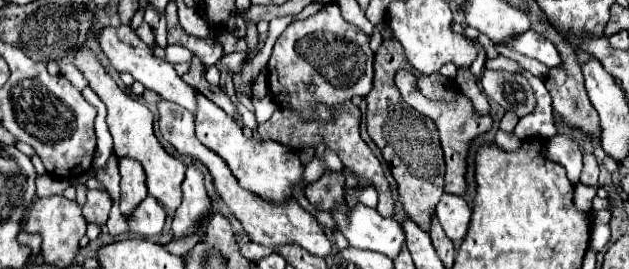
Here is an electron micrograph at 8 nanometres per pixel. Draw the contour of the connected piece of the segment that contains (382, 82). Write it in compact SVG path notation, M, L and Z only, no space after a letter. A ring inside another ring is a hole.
M382 41L374 55L374 83L372 91L366 95L366 129L370 139L382 151L392 177L398 183L398 197L404 205L406 215L426 233L430 233L430 225L434 219L436 203L444 193L444 151L440 147L438 129L430 123L428 117L420 115L408 103L402 101L402 95L394 83L394 75L400 69L413 71L404 49L398 41Z

